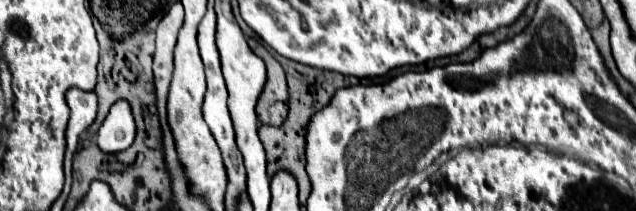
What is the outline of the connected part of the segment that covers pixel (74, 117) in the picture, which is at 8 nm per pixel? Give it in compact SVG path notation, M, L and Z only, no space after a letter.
M71 88L67 92L71 118L67 126L67 162L71 162L73 152L79 146L79 136L95 122L97 118L97 96L93 92L81 92L79 88Z

